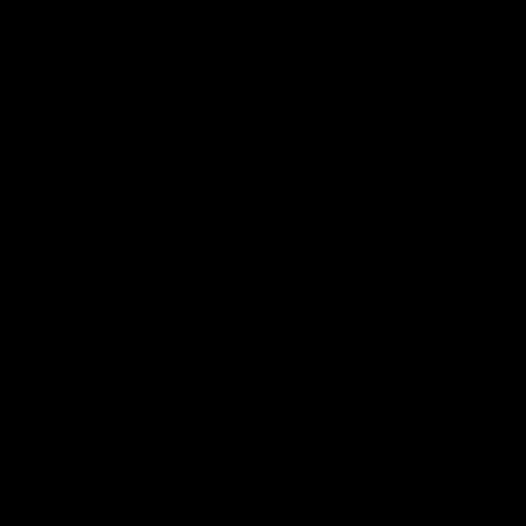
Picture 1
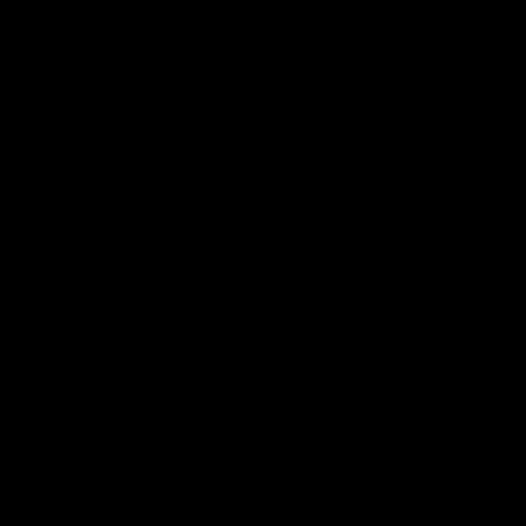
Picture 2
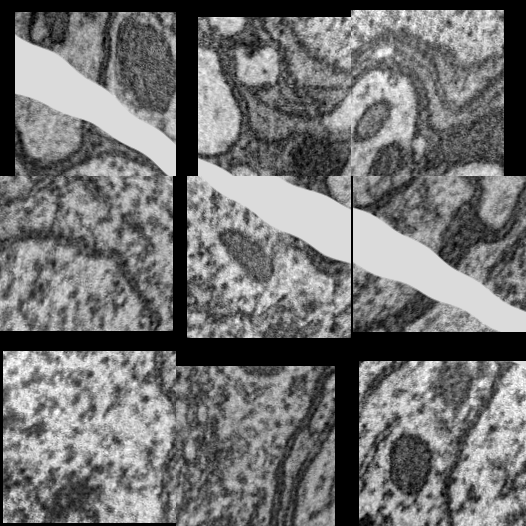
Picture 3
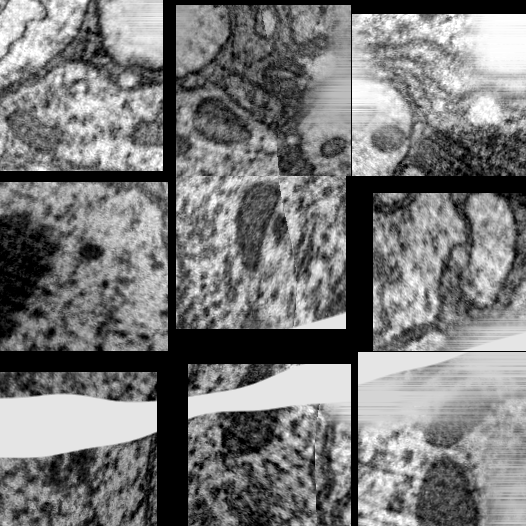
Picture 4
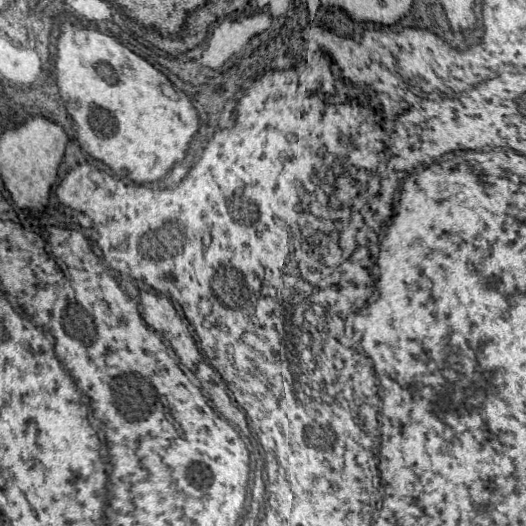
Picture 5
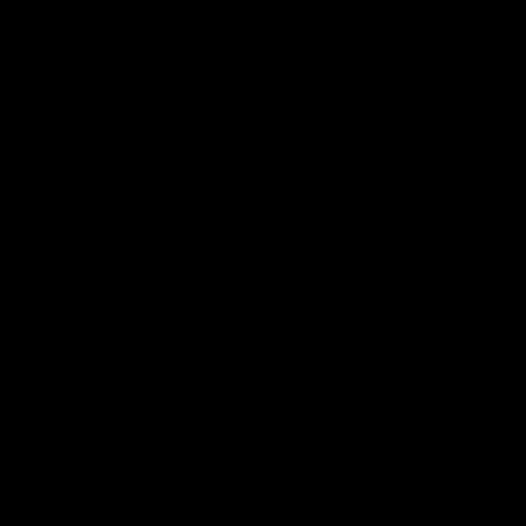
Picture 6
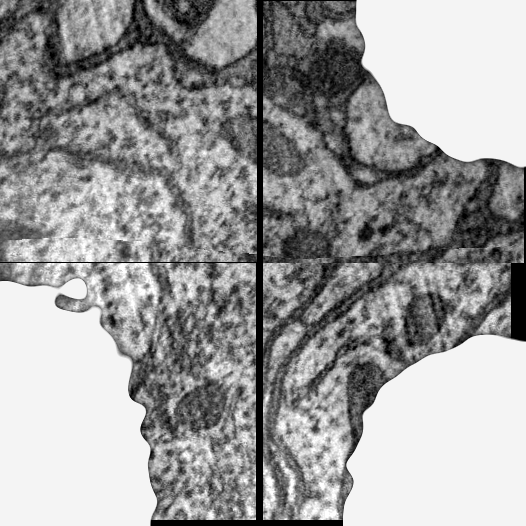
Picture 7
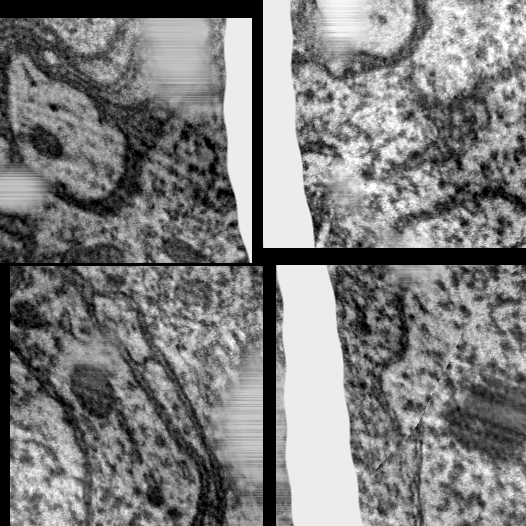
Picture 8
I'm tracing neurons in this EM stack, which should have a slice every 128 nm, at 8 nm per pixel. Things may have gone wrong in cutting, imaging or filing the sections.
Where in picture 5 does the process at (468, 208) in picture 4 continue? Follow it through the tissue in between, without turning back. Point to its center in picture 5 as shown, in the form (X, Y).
(27, 163)

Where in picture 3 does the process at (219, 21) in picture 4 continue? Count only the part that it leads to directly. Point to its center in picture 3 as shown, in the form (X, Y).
(165, 83)

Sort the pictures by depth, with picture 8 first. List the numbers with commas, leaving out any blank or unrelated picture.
8, 5, 3, 7, 4

